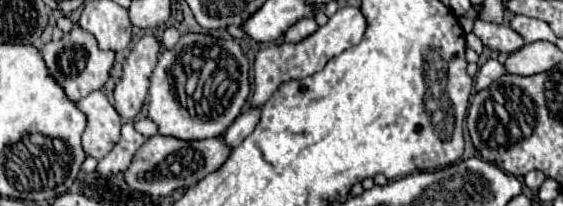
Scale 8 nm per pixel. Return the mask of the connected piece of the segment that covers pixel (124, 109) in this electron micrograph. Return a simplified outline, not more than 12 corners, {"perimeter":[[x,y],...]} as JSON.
{"perimeter":[[145,35],[115,85],[123,121],[141,111],[159,43]]}

